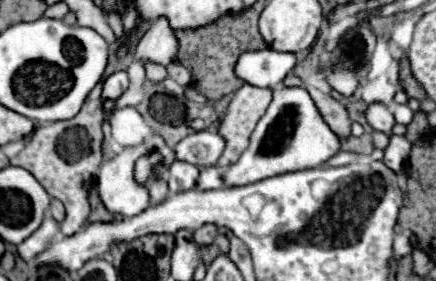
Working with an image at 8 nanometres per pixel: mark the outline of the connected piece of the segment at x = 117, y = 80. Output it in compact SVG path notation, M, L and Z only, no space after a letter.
M115 72L103 82L103 100L117 100L129 86L127 72Z

